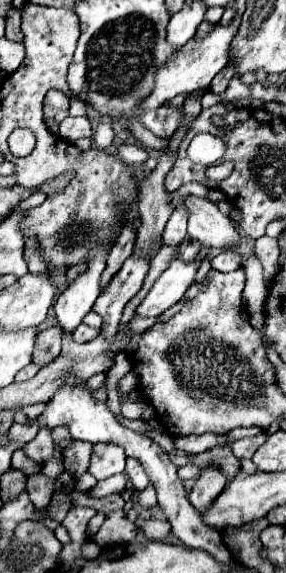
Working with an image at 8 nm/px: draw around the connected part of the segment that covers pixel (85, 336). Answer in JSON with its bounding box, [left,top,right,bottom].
[74,324,100,342]

